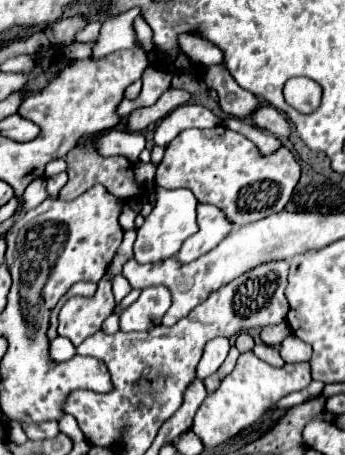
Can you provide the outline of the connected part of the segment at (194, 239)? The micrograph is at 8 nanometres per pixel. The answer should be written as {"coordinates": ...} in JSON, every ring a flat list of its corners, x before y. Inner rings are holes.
{"coordinates":[[209,204,197,206,197,224,199,224,199,230,185,240,183,248,177,254,177,260,181,264,193,262,195,258,203,256,233,230,233,224,225,218,225,214,219,208]]}

